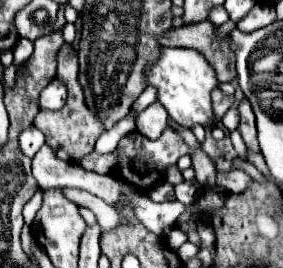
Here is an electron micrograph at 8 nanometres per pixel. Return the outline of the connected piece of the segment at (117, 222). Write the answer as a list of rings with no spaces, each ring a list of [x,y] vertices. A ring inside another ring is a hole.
[[[66,188],[64,194],[66,194],[68,200],[72,200],[72,202],[76,202],[76,204],[82,204],[82,206],[90,208],[90,210],[96,214],[98,224],[100,224],[100,232],[102,232],[102,234],[104,234],[104,232],[112,232],[112,230],[116,230],[118,226],[126,224],[126,218],[122,218],[120,212],[118,212],[116,208],[104,204],[104,200],[92,196],[92,194],[84,192],[84,190]]]

